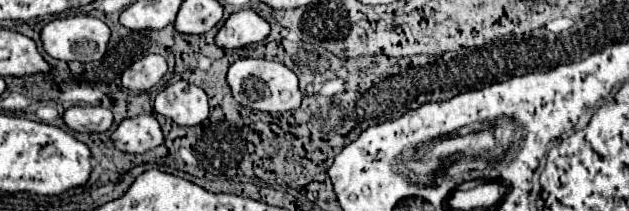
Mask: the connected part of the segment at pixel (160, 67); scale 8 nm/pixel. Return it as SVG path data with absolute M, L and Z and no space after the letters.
M149 54L145 58L139 58L123 72L123 86L129 90L149 90L153 88L163 74L167 72L167 62L159 54Z

